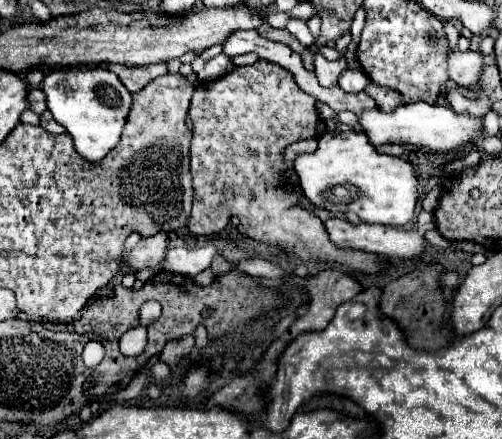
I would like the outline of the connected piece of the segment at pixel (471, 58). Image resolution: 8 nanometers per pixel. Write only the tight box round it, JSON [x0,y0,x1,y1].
[448,48,484,88]

